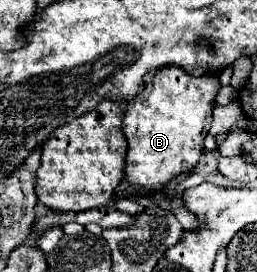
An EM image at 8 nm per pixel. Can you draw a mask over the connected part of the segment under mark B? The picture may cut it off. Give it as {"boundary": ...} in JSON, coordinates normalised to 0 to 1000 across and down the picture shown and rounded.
{"boundary":[[[634,243],[564,279],[556,331],[494,382],[479,419],[479,493],[494,507],[486,654],[541,713],[626,706],[665,654],[751,625],[790,566],[790,507],[821,471],[852,324],[852,265],[743,279],[696,243]]]}

